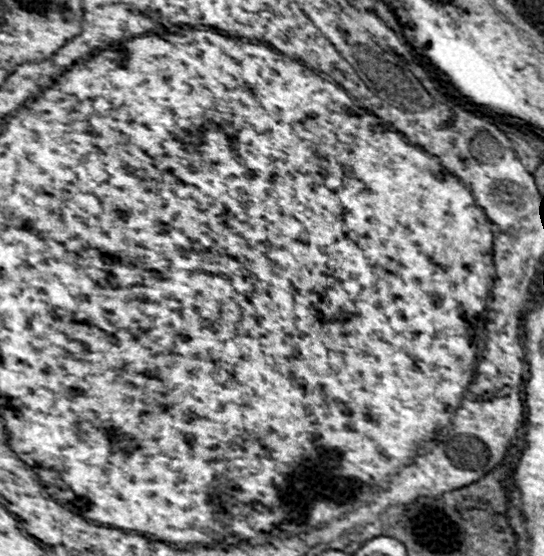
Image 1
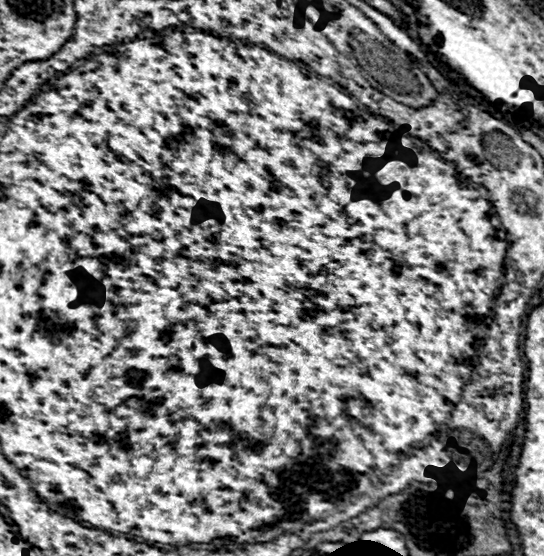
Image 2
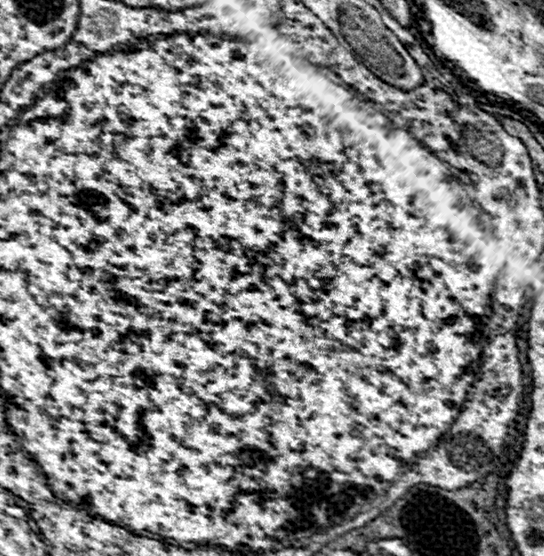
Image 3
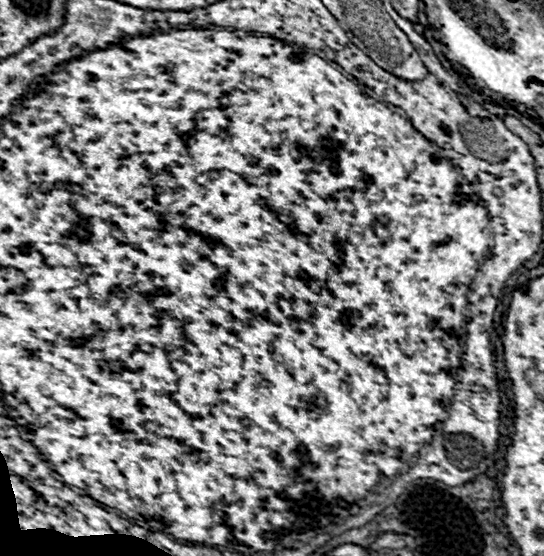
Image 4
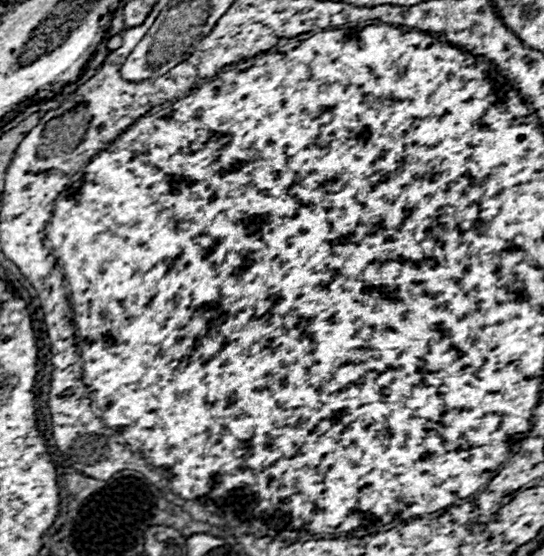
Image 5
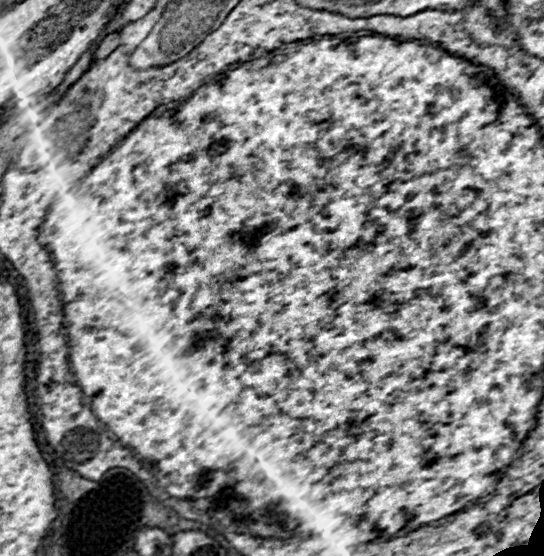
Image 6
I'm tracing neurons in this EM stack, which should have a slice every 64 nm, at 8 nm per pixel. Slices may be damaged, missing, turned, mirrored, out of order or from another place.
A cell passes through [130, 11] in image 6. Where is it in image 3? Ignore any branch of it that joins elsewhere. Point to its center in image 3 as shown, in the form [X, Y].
[397, 6]

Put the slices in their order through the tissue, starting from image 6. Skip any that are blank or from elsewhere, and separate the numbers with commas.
6, 5, 4, 3, 2, 1

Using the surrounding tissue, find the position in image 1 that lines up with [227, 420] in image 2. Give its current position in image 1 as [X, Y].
[241, 424]

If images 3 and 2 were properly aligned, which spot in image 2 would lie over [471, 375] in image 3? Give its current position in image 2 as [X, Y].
[467, 373]

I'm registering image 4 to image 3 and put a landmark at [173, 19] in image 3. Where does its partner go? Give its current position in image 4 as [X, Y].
[178, 15]

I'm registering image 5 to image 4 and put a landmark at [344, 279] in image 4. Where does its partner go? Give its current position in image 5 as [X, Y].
[202, 276]

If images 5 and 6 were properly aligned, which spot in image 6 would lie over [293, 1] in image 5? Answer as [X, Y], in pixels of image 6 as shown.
[293, 6]

